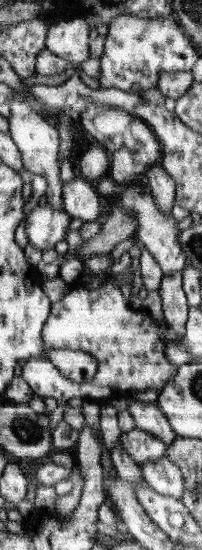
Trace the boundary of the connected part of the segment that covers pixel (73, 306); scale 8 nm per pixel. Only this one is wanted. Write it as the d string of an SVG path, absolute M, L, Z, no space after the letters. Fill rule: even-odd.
M110 253L90 256L83 261L83 270L80 281L66 293L66 296L54 303L54 310L43 328L43 341L49 349L70 349L88 352L97 360L97 371L89 383L83 385L76 381L66 379L47 356L32 356L26 360L22 367L21 376L29 384L29 388L42 399L54 398L59 404L65 404L69 399L80 398L92 401L108 400L114 396L126 395L132 392L144 392L155 389L162 392L162 388L171 381L178 372L179 366L172 364L167 359L166 350L179 342L180 336L169 328L169 324L151 315L142 316L138 311L130 310L122 298L120 287L108 282L106 268L113 263Z

